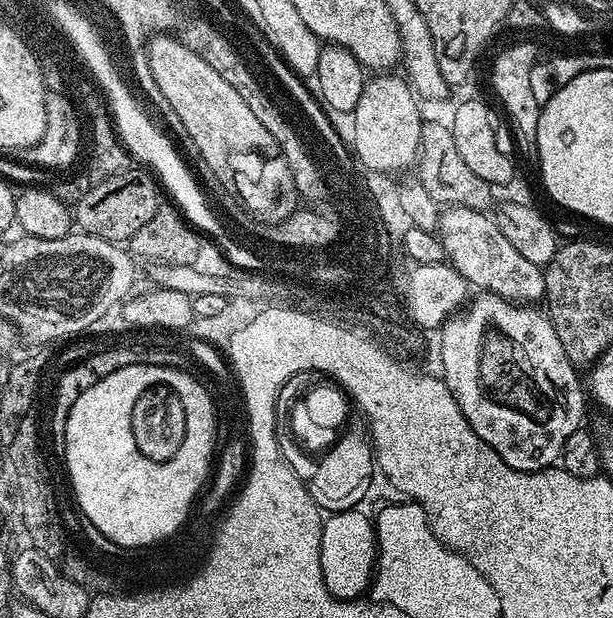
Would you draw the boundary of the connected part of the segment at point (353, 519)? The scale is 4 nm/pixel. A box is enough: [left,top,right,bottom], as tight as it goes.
[320,510,376,601]

